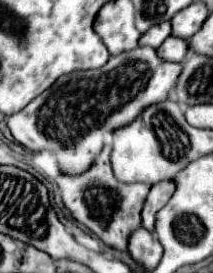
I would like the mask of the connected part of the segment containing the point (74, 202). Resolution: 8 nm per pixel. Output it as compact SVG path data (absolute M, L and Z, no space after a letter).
M107 144L101 150L101 154L95 158L91 168L87 168L83 174L77 176L59 174L57 184L61 188L63 204L71 210L73 218L85 228L89 228L93 234L97 234L107 246L125 252L131 232L141 226L141 208L151 186L119 182L111 170L109 154L111 154L111 146Z

